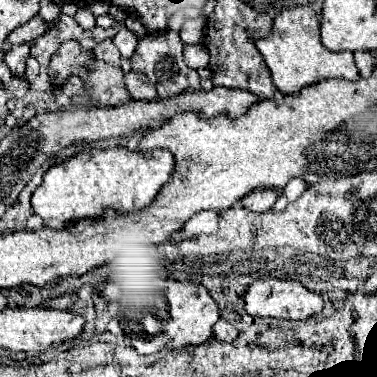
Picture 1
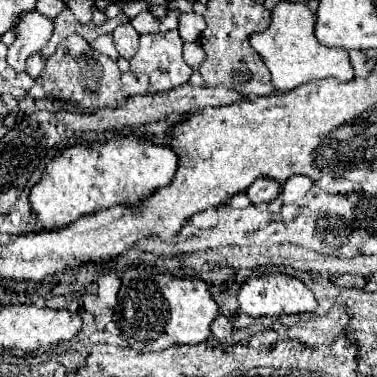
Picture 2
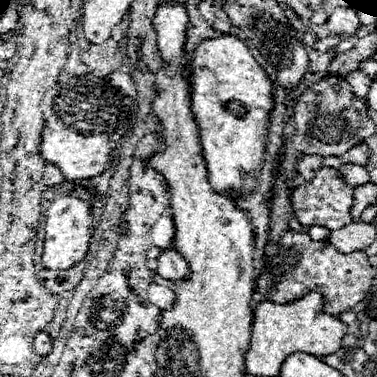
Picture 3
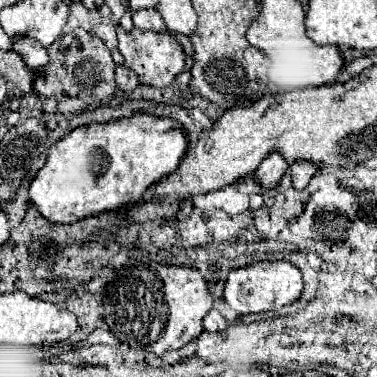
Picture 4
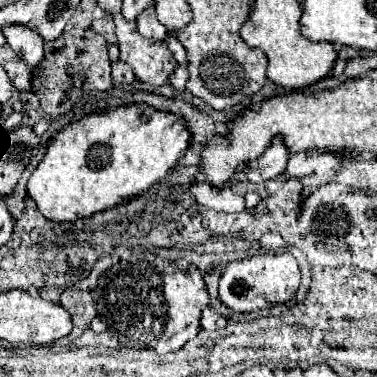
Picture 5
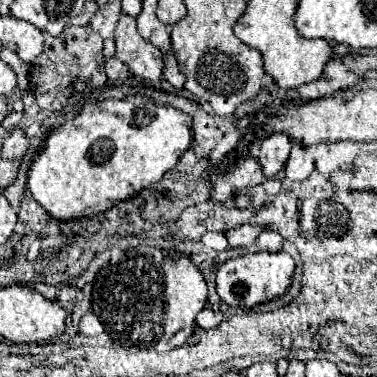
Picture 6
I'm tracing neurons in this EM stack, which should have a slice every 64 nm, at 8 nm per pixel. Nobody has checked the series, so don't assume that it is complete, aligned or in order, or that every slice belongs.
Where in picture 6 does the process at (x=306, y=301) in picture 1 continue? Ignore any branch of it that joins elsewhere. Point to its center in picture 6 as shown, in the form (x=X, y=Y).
(x=242, y=282)

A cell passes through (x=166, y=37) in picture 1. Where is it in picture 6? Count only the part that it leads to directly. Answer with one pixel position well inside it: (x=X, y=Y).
(x=145, y=60)

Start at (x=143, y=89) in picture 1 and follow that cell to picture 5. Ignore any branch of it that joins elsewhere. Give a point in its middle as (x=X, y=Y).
(x=120, y=73)

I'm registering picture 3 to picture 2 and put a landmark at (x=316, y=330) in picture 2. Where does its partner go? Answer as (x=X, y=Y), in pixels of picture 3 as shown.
(x=15, y=267)

